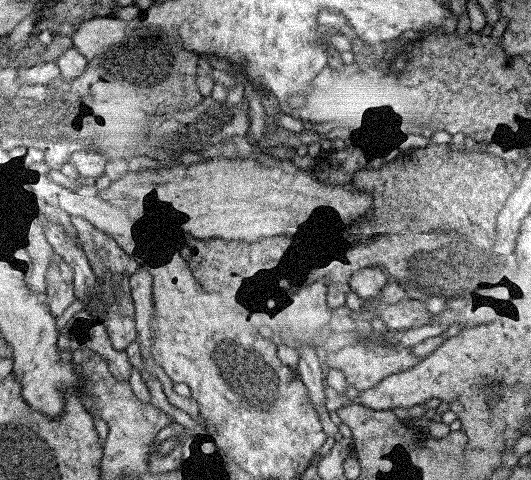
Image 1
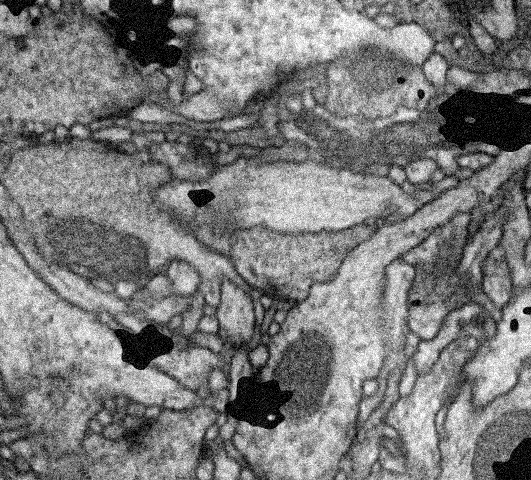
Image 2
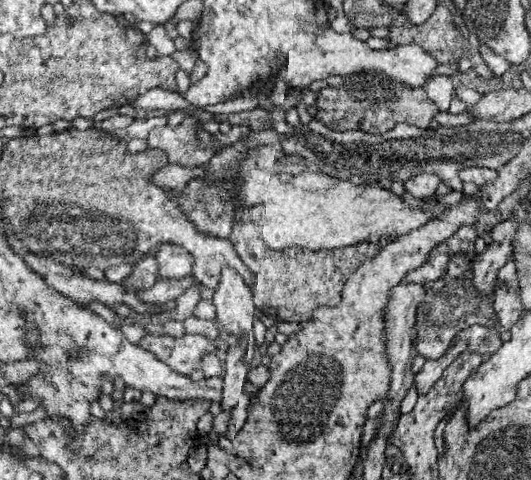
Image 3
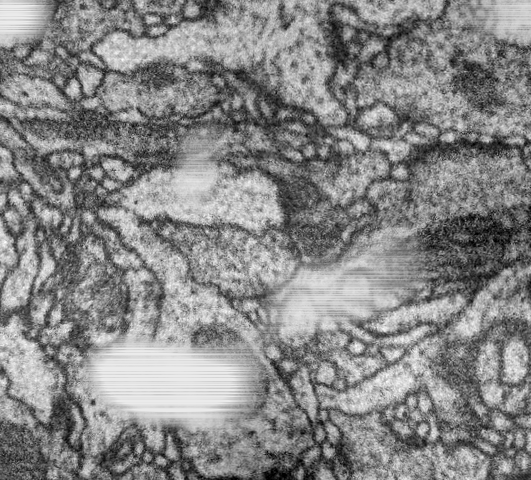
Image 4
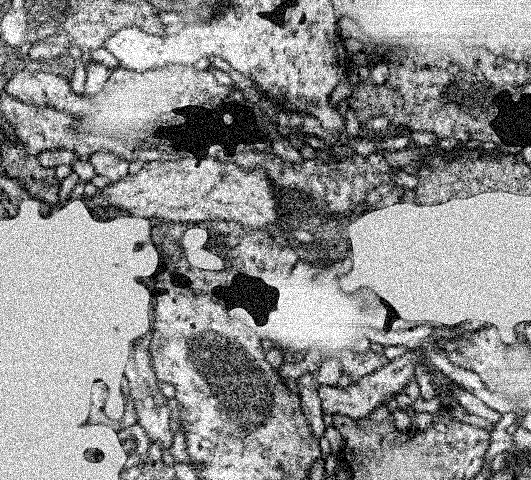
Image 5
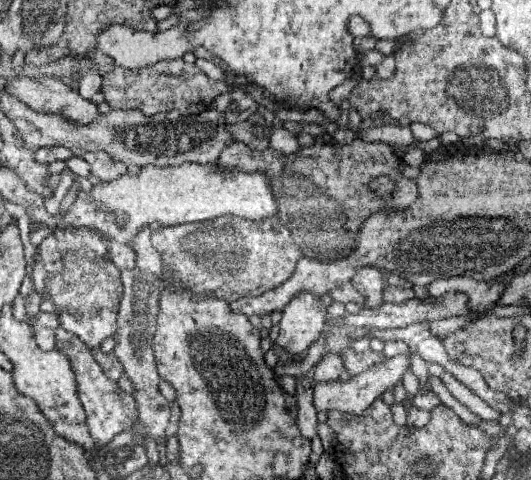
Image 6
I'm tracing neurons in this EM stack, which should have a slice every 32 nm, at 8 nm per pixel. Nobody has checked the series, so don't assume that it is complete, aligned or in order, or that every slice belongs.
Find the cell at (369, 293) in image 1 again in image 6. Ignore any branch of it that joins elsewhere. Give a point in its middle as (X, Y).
(368, 280)

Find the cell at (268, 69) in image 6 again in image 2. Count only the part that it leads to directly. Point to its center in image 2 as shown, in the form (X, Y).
(260, 21)

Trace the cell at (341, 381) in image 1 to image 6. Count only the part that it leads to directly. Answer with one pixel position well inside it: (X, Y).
(330, 368)

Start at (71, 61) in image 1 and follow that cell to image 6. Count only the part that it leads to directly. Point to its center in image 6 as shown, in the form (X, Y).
(90, 85)

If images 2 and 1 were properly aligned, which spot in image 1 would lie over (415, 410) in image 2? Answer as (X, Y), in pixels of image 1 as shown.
(133, 416)

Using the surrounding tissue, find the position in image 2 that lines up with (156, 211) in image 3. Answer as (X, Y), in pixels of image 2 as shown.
(165, 229)

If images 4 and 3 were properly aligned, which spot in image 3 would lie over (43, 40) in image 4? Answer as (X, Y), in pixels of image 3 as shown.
(479, 55)

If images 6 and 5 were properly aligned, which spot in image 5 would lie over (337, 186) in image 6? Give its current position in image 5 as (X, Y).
(337, 199)

